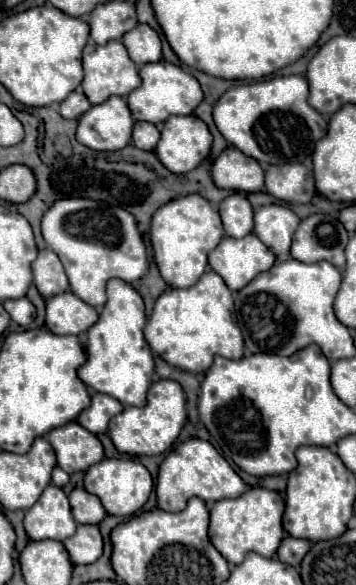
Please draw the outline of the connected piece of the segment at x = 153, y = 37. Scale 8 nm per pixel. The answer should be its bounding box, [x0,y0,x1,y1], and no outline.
[124,23,162,67]

